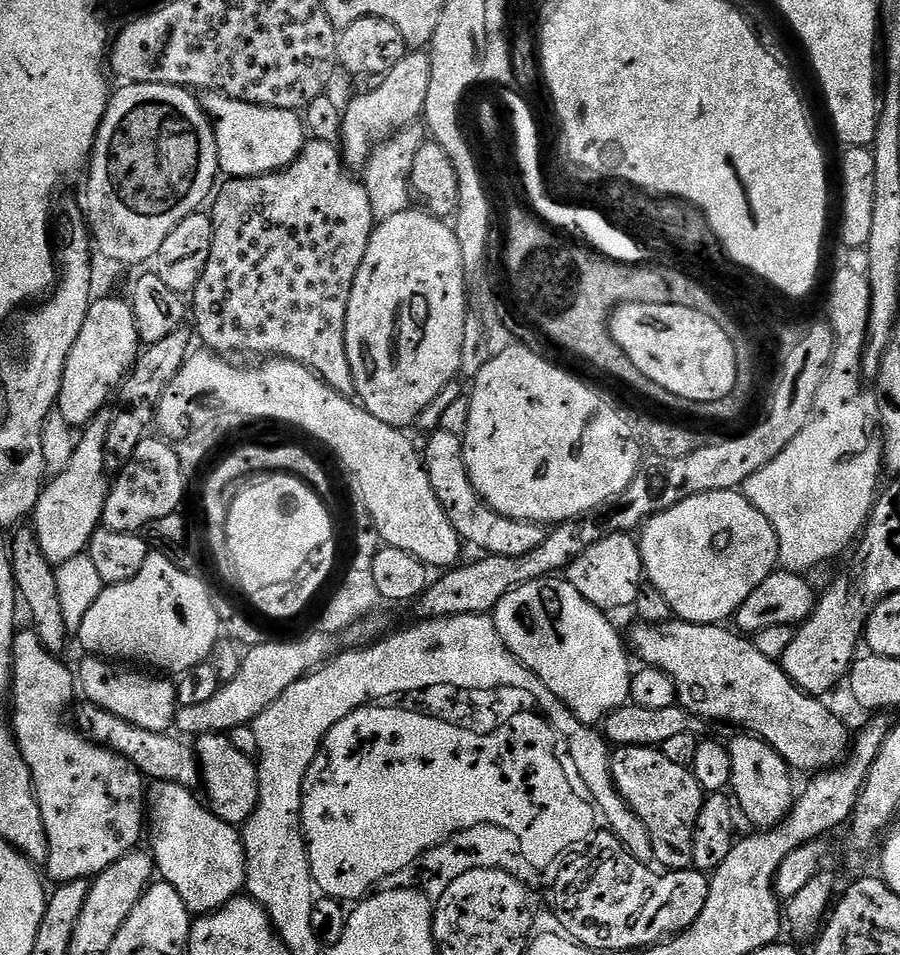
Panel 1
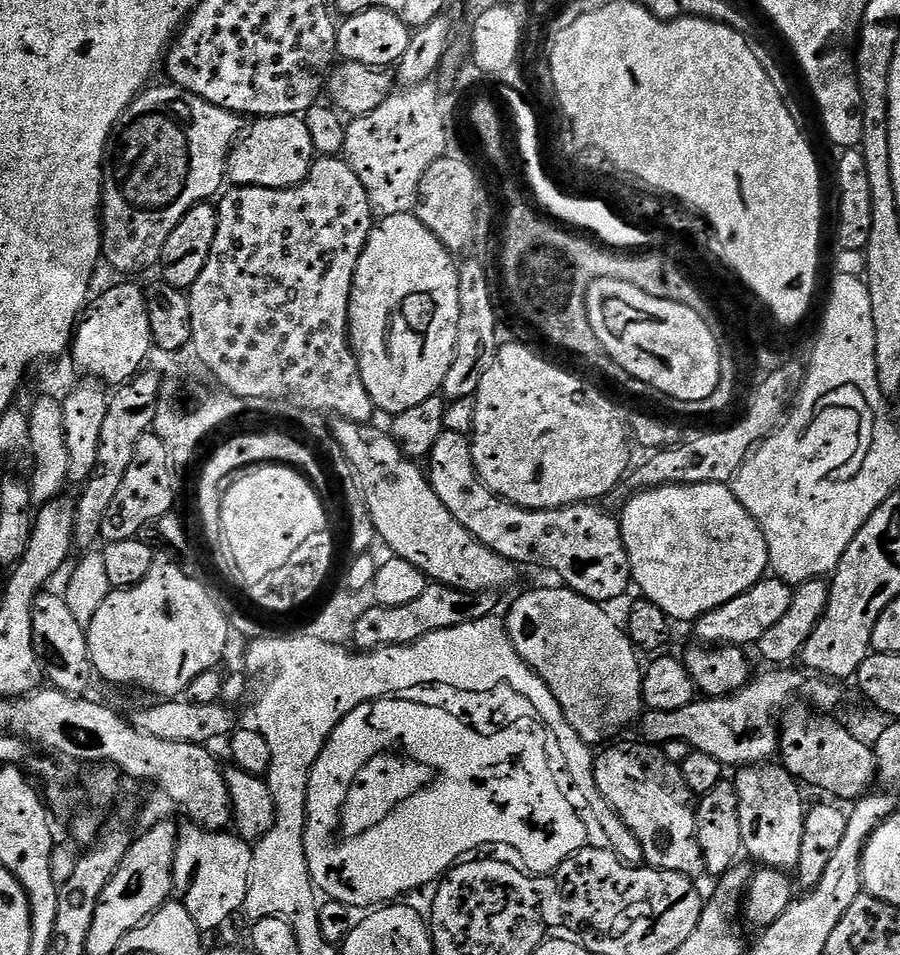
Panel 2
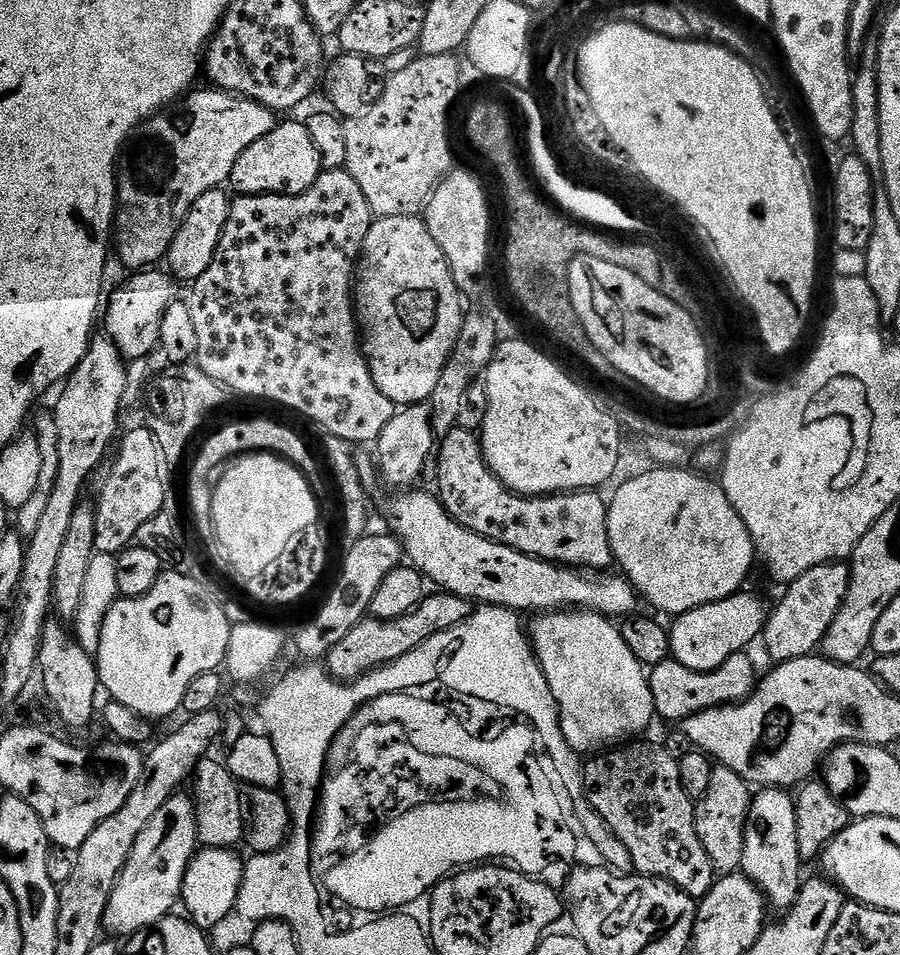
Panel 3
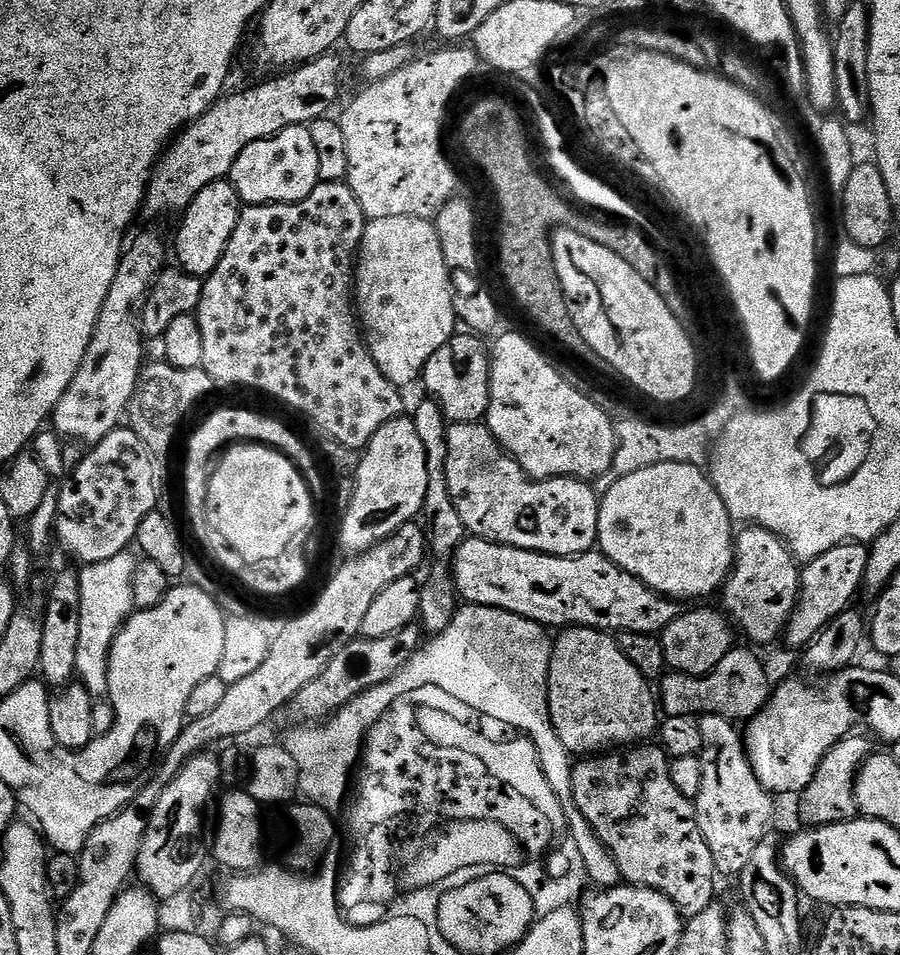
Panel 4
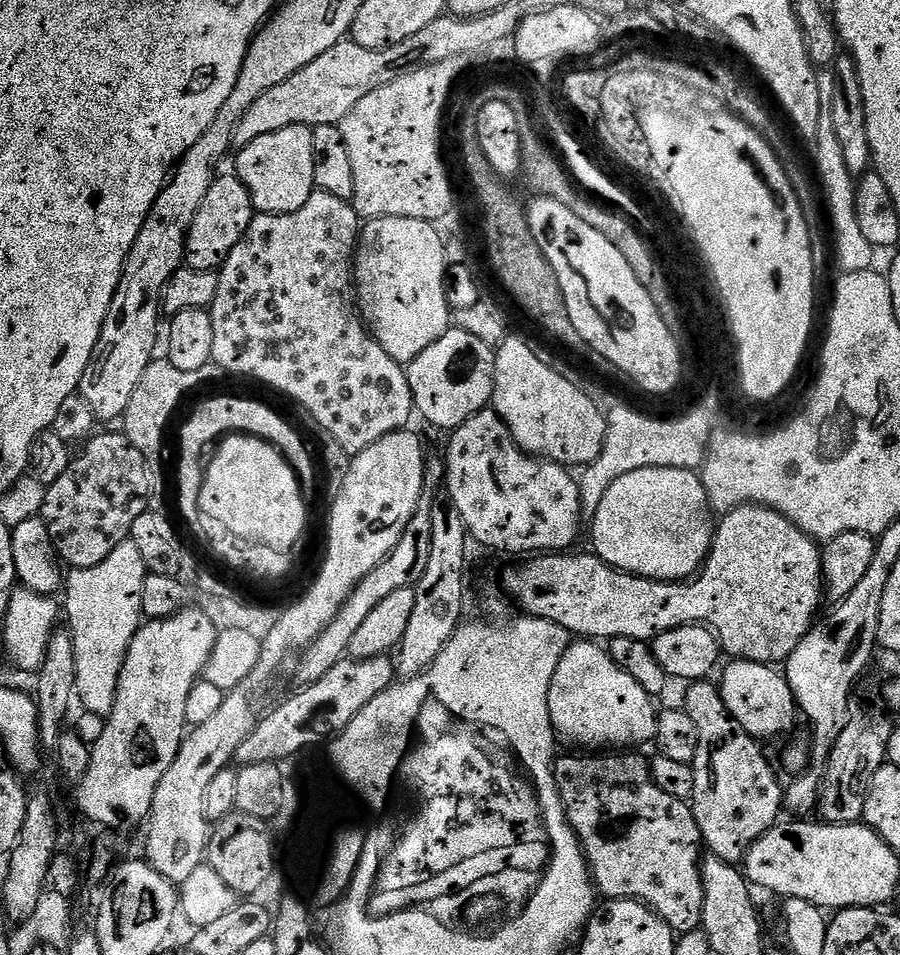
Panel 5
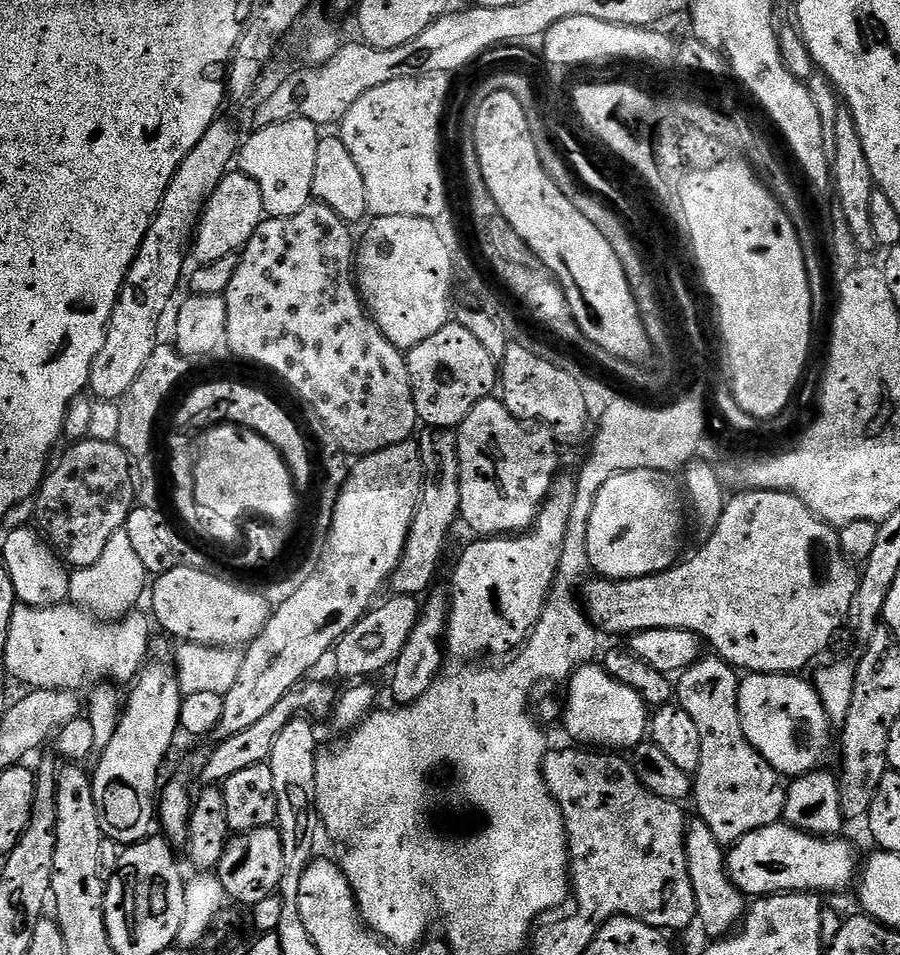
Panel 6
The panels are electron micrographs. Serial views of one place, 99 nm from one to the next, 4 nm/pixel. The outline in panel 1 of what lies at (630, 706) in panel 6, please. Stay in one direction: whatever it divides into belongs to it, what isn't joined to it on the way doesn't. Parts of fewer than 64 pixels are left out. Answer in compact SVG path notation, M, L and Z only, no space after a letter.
M545 578L523 584L498 602L494 619L502 642L534 675L557 696L568 709L589 726L599 725L615 708L622 708L630 700L630 682L634 671L628 665L629 649L620 641L616 628L601 609L595 608L566 578Z

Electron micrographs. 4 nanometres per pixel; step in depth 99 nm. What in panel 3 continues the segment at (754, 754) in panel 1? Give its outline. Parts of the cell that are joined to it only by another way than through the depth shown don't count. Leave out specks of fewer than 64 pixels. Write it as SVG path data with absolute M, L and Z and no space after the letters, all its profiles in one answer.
M761 787L753 795L746 822L746 842L742 850L741 869L760 887L765 901L779 910L787 910L798 898L802 861L798 854L796 802L791 791Z

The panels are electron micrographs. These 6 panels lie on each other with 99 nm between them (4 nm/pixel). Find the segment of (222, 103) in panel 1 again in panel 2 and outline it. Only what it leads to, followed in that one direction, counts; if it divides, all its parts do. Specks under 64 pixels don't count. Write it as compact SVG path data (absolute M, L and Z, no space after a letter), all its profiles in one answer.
M261 116L253 124L256 125L249 132L247 129L232 149L227 179L241 188L292 188L301 184L317 155L306 122L300 116Z

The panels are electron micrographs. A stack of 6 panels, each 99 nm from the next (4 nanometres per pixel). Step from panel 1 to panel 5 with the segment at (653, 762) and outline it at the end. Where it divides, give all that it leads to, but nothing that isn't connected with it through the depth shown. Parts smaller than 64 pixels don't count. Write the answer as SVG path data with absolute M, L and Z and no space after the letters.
M640 754L561 755L555 761L556 789L560 791L565 814L584 849L593 881L601 897L608 900L639 900L658 913L673 933L697 931L702 925L702 841L689 801L673 798L652 777L652 766Z

